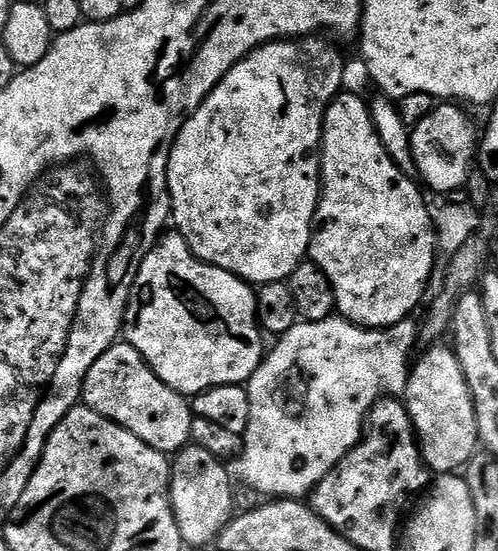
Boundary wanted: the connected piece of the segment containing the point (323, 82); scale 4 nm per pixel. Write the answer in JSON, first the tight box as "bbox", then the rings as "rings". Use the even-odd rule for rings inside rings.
{"bbox":[167,36,344,284],"rings":[[[304,36],[294,40],[268,42],[252,50],[209,92],[206,100],[191,113],[175,142],[171,145],[171,155],[167,161],[167,191],[171,197],[170,221],[174,229],[189,244],[192,252],[202,262],[235,274],[248,284],[265,282],[286,282],[291,274],[308,257],[311,248],[311,232],[315,225],[315,209],[319,207],[321,189],[321,143],[323,141],[323,114],[327,105],[344,89],[343,58],[334,46],[334,41],[326,42],[323,36]]]}

